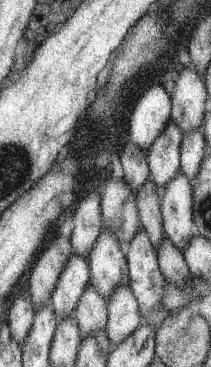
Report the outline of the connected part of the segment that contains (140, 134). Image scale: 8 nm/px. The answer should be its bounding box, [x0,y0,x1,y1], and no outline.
[128,85,171,152]

